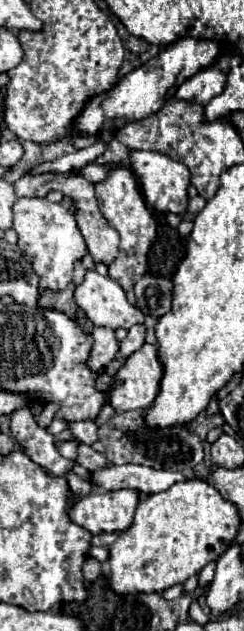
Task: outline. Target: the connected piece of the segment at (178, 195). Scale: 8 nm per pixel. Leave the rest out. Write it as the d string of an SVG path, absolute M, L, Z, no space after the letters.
M133 151L129 159L131 159L131 169L135 171L137 179L141 181L143 195L145 195L147 203L153 205L155 211L177 213L177 215L183 215L187 211L187 205L189 205L187 187L189 187L191 177L189 177L189 169L183 163L173 161L171 157L167 157L163 153L151 153L151 151Z

